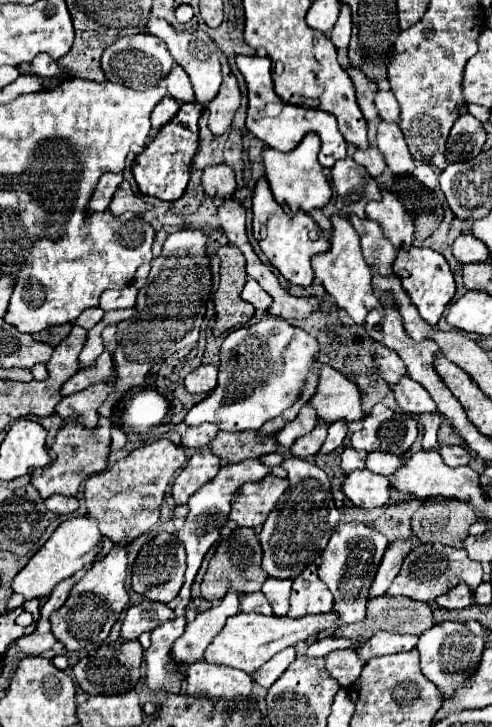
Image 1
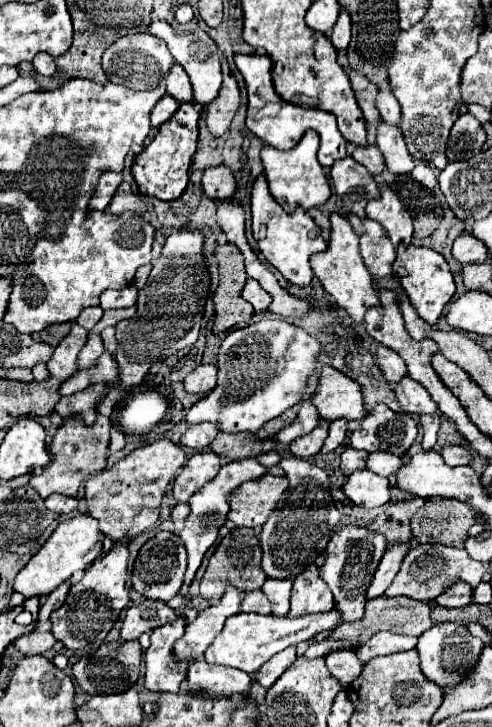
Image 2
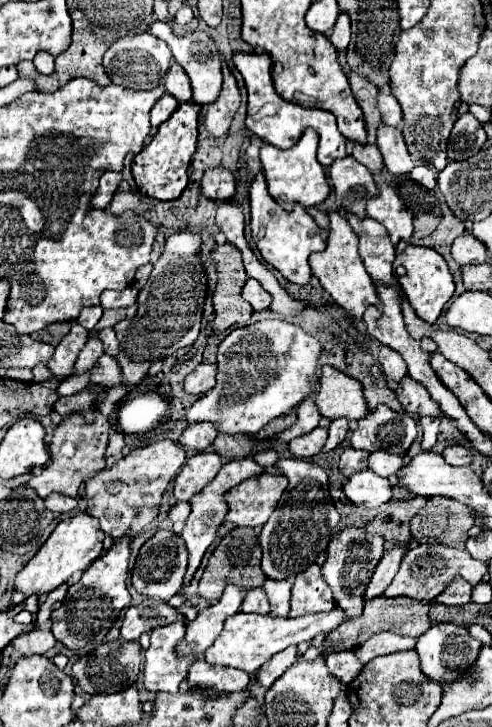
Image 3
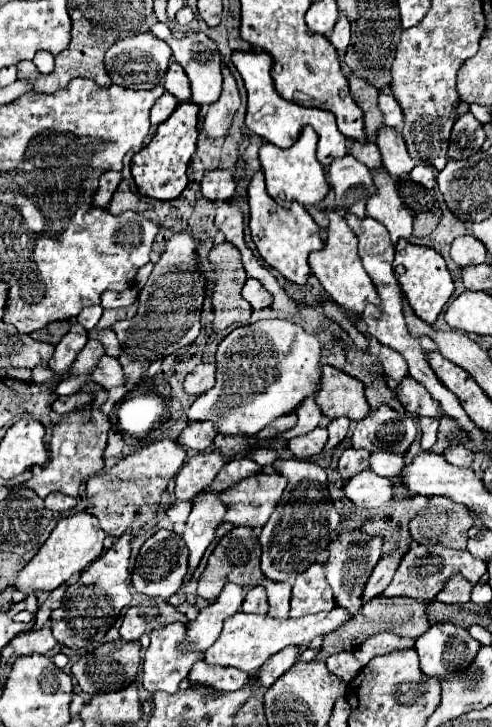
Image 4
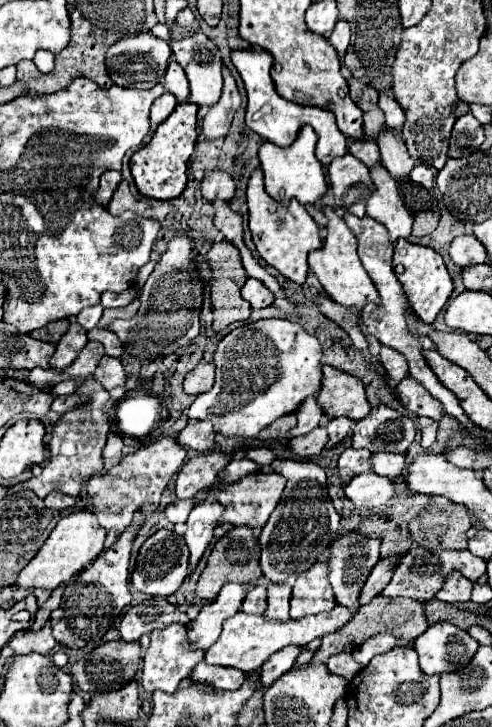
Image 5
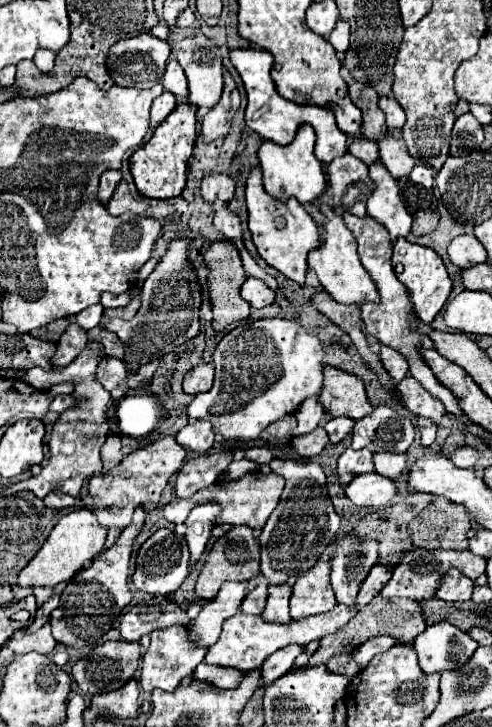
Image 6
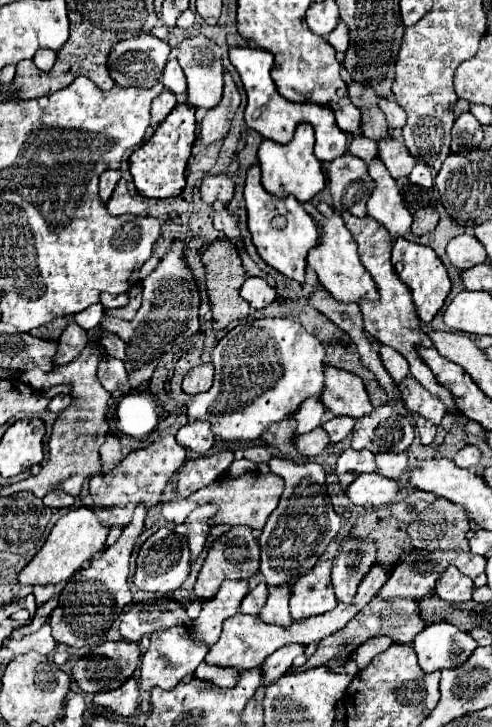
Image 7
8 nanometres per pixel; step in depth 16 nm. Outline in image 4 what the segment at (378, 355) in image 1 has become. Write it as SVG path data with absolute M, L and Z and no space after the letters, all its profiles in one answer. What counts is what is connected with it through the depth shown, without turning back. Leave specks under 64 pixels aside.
M388 346L380 348L378 362L380 362L380 366L384 370L384 376L386 376L386 380L390 384L398 384L408 374L408 366L404 364L404 358L396 350L392 350Z

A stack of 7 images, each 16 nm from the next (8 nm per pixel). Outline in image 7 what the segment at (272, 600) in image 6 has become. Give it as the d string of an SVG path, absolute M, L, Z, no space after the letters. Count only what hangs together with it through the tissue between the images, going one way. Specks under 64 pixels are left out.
M288 584L268 586L268 602L260 612L260 618L268 624L290 624L292 618L288 612L288 598L290 598Z

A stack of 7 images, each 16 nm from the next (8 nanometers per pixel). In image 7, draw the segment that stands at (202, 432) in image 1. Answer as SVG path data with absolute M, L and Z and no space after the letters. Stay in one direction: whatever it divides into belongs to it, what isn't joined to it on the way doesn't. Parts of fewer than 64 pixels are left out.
M190 420L184 428L178 430L176 442L180 442L180 444L182 444L184 448L188 448L190 452L202 456L202 454L206 454L206 452L212 448L212 444L214 444L214 434L212 434L208 422Z

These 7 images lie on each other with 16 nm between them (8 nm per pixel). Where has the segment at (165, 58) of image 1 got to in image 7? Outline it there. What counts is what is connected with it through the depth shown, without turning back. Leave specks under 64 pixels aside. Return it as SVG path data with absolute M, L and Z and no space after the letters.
M140 34L112 46L108 54L108 72L118 86L152 88L162 78L168 54L168 42L152 34Z

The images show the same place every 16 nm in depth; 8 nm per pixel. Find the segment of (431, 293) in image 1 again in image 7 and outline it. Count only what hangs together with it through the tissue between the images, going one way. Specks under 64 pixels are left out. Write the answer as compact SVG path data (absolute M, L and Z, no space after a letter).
M398 238L394 242L394 250L392 250L392 266L394 266L396 274L400 276L400 280L410 288L418 318L424 324L430 324L432 318L436 316L436 312L442 308L442 304L448 298L450 288L452 288L452 282L448 278L448 272L446 272L442 260L436 256L436 252L432 248L408 242L406 238Z

